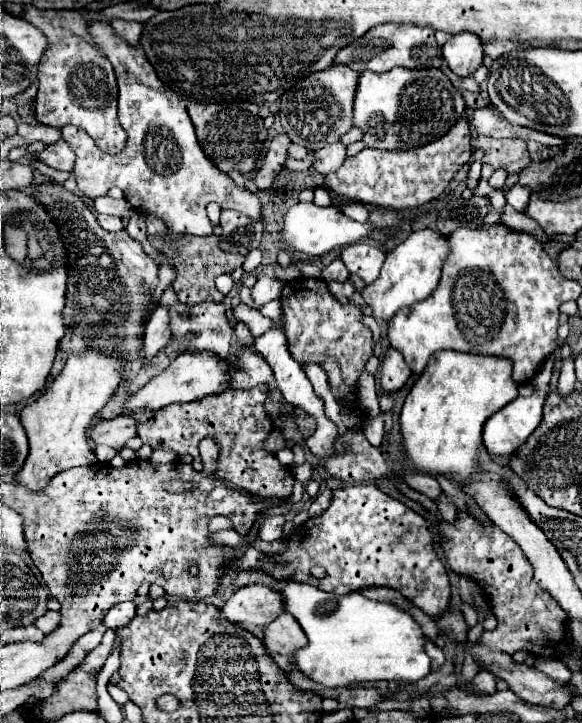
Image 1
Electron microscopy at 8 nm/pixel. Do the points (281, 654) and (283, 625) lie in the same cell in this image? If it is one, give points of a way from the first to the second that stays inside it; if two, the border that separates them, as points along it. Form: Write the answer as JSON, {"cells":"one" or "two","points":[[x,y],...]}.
{"cells":"one","points":[[287,640]]}

